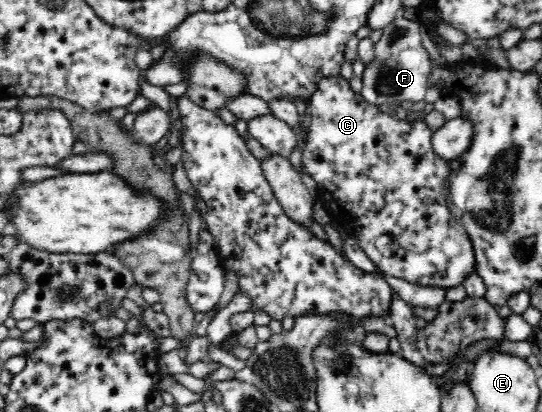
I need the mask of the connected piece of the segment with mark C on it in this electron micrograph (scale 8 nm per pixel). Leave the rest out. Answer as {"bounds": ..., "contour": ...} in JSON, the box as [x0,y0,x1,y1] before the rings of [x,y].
{"bounds":[301,74,475,288],"contour":[[[341,74],[316,80],[308,110],[312,125],[302,145],[301,167],[316,181],[318,196],[326,201],[336,225],[344,223],[354,231],[358,247],[377,271],[408,283],[439,288],[460,285],[475,271],[472,242],[448,206],[449,160],[434,152],[433,131],[424,120],[394,119],[368,103]]]}

